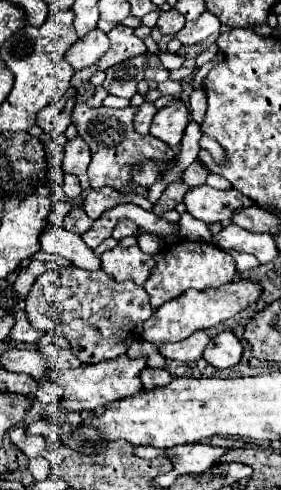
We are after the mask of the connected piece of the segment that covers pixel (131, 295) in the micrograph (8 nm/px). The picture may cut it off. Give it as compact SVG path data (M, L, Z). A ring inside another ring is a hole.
M62 266L38 276L24 300L24 310L38 330L62 334L84 364L114 360L124 354L140 340L142 326L154 312L146 290L138 284L116 282L104 270L88 272L76 266Z

